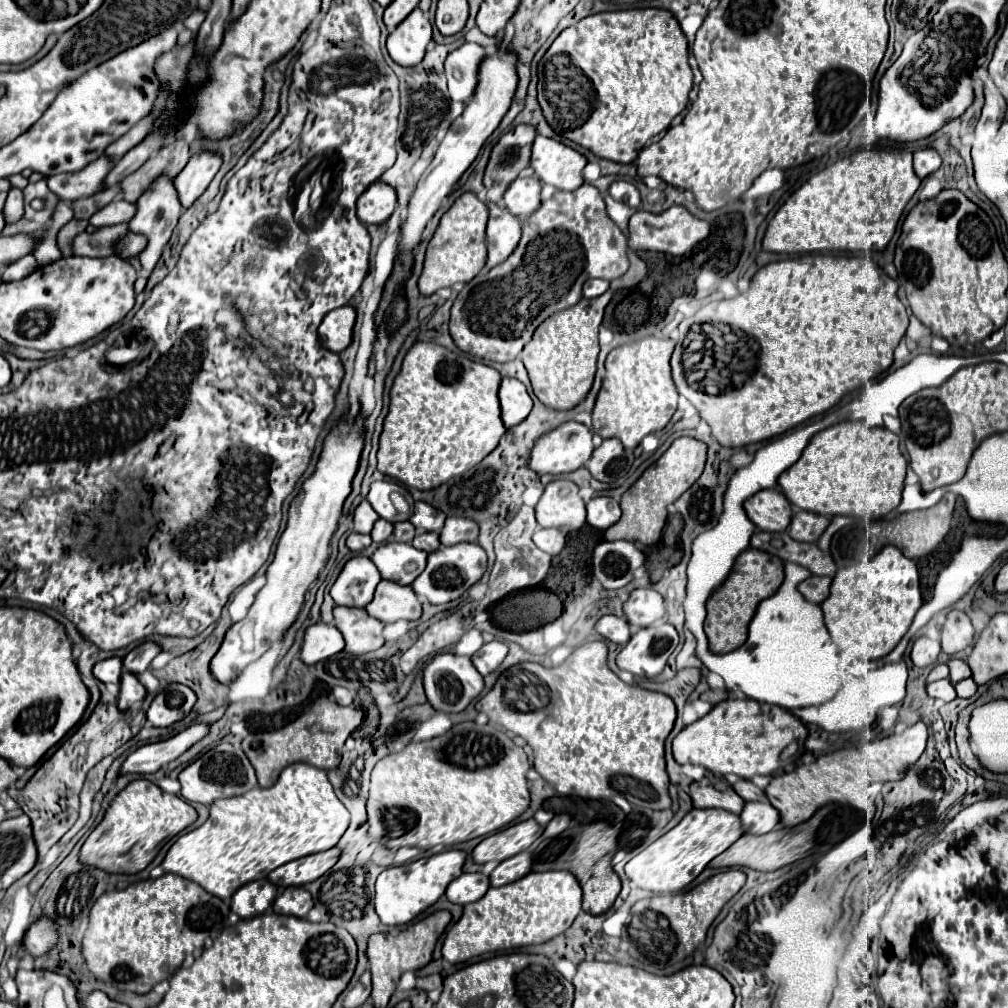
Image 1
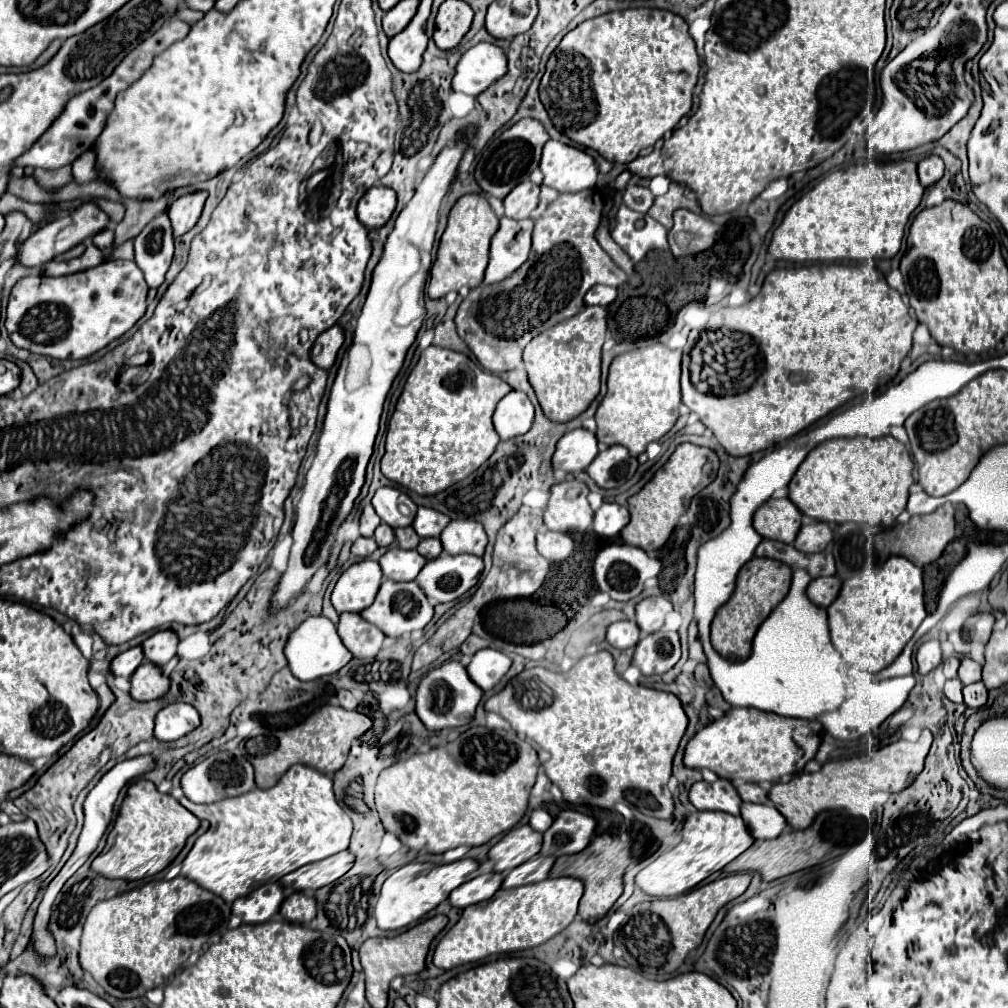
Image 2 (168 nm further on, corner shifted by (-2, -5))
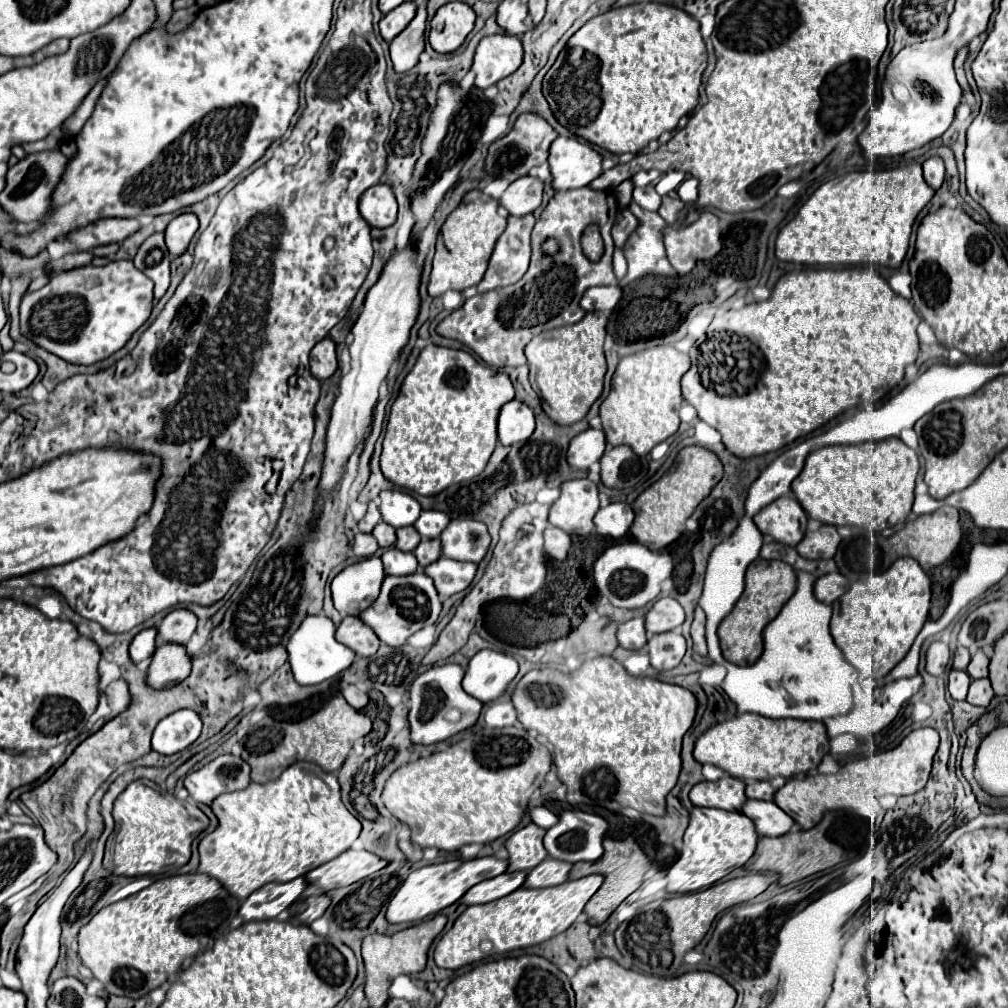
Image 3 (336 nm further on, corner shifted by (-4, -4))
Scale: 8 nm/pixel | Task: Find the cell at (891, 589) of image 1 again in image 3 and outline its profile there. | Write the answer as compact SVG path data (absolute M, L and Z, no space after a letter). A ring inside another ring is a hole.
M899 558L883 574L855 582L833 604L831 636L845 658L865 676L883 678L897 666L921 632L931 606L931 580L917 560Z

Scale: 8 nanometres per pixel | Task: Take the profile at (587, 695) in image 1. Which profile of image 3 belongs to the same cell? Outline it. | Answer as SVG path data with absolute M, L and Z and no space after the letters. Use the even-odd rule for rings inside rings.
M595 656L595 658L589 658L573 674L563 674L563 672L551 670L551 668L531 670L529 674L525 674L519 680L511 700L513 700L515 708L517 708L519 722L527 730L539 732L541 736L545 736L555 746L553 758L555 758L559 780L567 786L569 804L573 804L573 806L577 806L577 804L597 804L597 806L603 806L603 808L613 810L613 812L619 812L621 808L629 806L629 808L635 808L639 812L647 812L647 814L653 814L653 816L663 816L665 814L665 796L673 790L673 786L677 784L679 772L681 772L681 740L683 740L685 732L691 728L695 712L697 712L697 698L693 696L693 692L689 692L683 686L667 684L667 682L661 682L661 680L655 680L655 678L635 678L615 658L611 658L611 656Z

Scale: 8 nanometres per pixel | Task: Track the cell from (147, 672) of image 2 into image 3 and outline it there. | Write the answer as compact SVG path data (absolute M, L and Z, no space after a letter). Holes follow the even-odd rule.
M163 644L155 650L147 682L151 688L169 688L179 684L191 672L191 658L183 644Z

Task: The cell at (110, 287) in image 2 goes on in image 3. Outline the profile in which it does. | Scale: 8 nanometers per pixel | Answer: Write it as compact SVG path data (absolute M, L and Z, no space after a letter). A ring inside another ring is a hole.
M131 260L109 262L107 266L101 268L87 266L51 276L41 290L27 292L23 296L21 334L71 364L91 366L121 350L133 336L133 332L147 322L147 318L151 316L151 308L153 308L153 284L147 276L143 276L143 272L139 272L133 266Z

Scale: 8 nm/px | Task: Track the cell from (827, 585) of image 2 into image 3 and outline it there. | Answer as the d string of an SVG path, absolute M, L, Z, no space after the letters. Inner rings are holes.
M839 572L825 574L815 582L815 596L825 604L833 604L847 590L847 578Z

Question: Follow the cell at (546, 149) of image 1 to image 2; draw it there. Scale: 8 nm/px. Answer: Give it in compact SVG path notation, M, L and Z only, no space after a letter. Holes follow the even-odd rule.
M549 139L541 155L543 183L559 193L577 193L597 185L597 165L585 151Z

